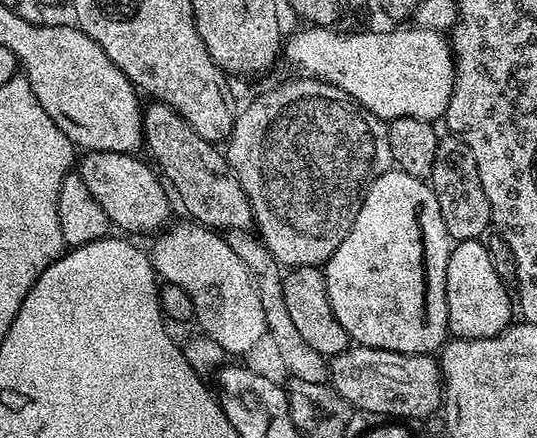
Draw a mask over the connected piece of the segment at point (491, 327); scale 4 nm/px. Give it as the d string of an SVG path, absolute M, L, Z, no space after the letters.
M481 239L455 243L450 250L446 271L449 335L460 340L483 340L499 336L510 327L512 296L506 293L506 288L492 267L492 258L488 258L488 250Z

